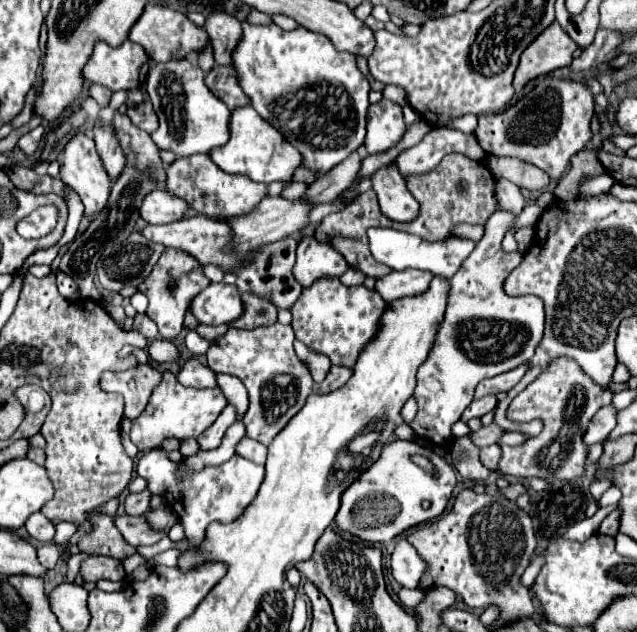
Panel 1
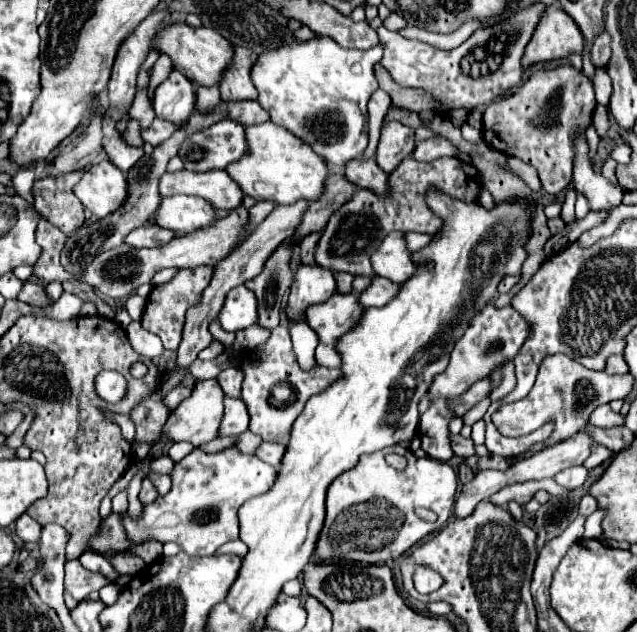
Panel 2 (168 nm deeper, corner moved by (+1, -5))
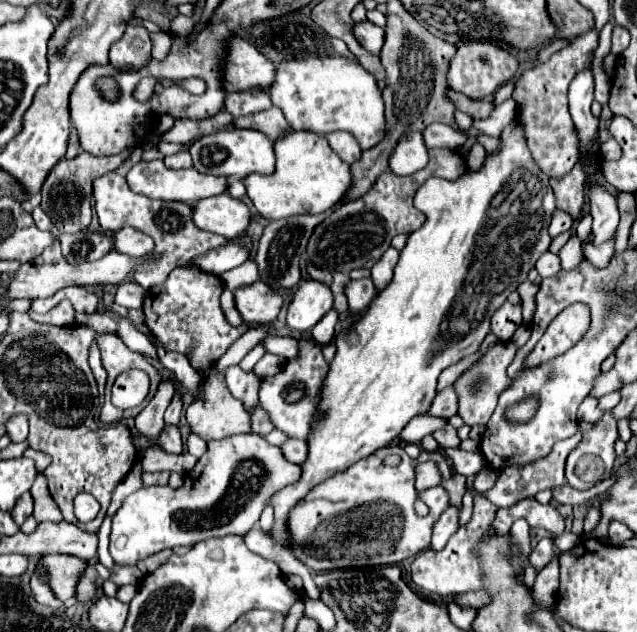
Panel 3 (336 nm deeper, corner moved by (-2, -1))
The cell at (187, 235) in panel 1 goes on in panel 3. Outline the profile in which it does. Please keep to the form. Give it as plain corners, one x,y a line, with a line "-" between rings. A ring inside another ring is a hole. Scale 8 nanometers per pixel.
121,228
119,232
115,232
113,238
115,250
127,256
143,256
153,250
153,240
147,234
137,232
135,228

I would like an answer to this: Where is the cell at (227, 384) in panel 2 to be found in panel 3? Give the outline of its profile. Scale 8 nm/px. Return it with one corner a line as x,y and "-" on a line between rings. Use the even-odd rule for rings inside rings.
259,342
259,344
241,360
241,368
243,368
243,370
253,370
253,366
263,358
263,354
265,354
265,348
263,348
263,342

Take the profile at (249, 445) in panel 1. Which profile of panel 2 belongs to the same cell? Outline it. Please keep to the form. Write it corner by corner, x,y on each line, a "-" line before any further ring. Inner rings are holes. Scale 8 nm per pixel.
262,442
260,446
258,446
258,452
254,452
260,460
264,460
266,464
270,464
270,466
280,466
280,460
282,460
282,454
284,454
284,450
286,450
286,446
282,446
282,444
270,444
270,442

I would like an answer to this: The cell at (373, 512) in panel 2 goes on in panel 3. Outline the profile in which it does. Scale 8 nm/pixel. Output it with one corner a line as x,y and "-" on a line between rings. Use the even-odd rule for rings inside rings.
397,444
385,446
371,456
359,460
351,468
327,478
289,512
287,528
291,534
289,550
313,572
345,570
345,568
373,568
399,564
405,558
417,556
429,548
431,528
449,506
449,496
443,486
429,488
421,494
415,490
415,466
433,460
443,476
451,478
451,464
439,452
421,452
417,460
409,458
-
387,454
401,454
401,464
391,468
383,466
-
421,498
429,506
427,516
417,516
413,510
415,500

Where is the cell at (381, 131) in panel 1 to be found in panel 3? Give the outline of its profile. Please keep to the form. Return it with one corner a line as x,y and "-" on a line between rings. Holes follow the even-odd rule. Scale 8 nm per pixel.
409,132
405,138
401,138
397,148
393,150
389,166
397,176
411,176
417,170
425,168
427,162
429,154
421,132

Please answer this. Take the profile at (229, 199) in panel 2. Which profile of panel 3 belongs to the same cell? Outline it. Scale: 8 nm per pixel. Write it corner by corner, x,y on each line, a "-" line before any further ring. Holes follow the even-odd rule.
151,160
151,162
139,162
135,164
129,174
127,174
129,188
137,194
143,194
147,198
159,198
159,200
177,200
177,202
189,202
195,204
201,198
217,196
227,192
227,178
223,176
209,176
209,174
199,174
195,168
187,170
171,170
165,168
163,160

